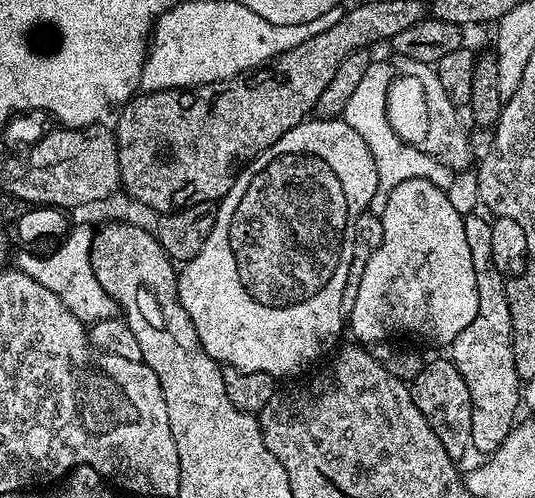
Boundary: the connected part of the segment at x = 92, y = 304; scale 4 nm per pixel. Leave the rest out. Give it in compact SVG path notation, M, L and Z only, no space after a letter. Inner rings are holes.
M78 224L75 228L73 225L55 247L59 248L55 252L48 253L47 256L33 256L30 253L33 251L22 250L18 256L18 264L16 264L17 271L28 274L33 280L40 282L40 286L52 290L52 294L56 294L56 298L60 298L60 302L64 302L64 306L72 310L77 320L83 322L109 320L115 315L116 305L114 299L106 295L104 286L96 282L96 274L92 270L90 261L93 241L92 228L86 224Z

